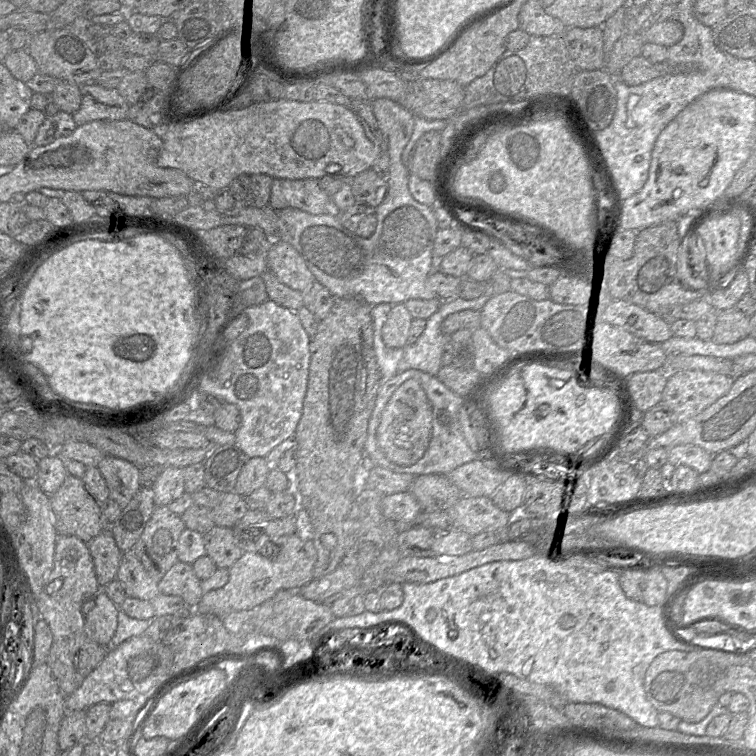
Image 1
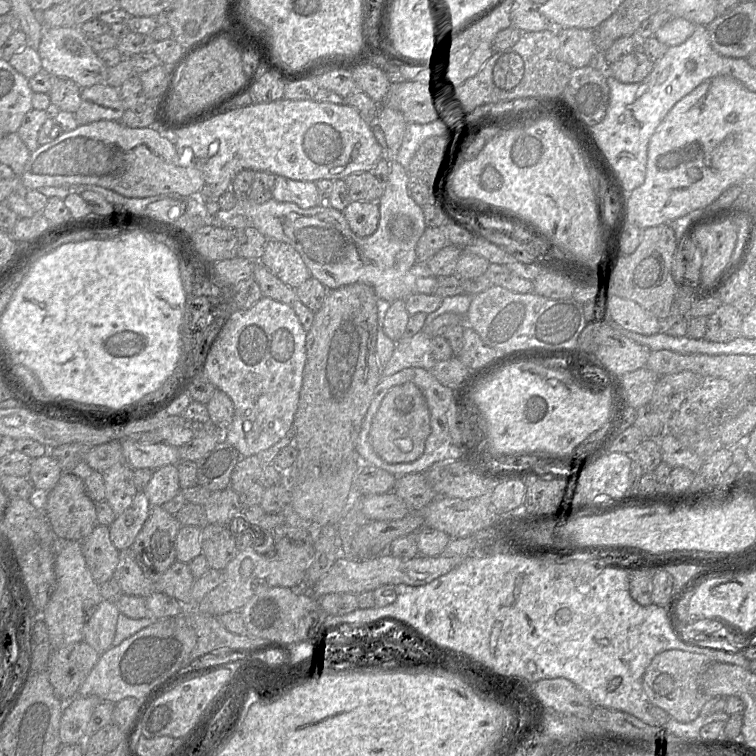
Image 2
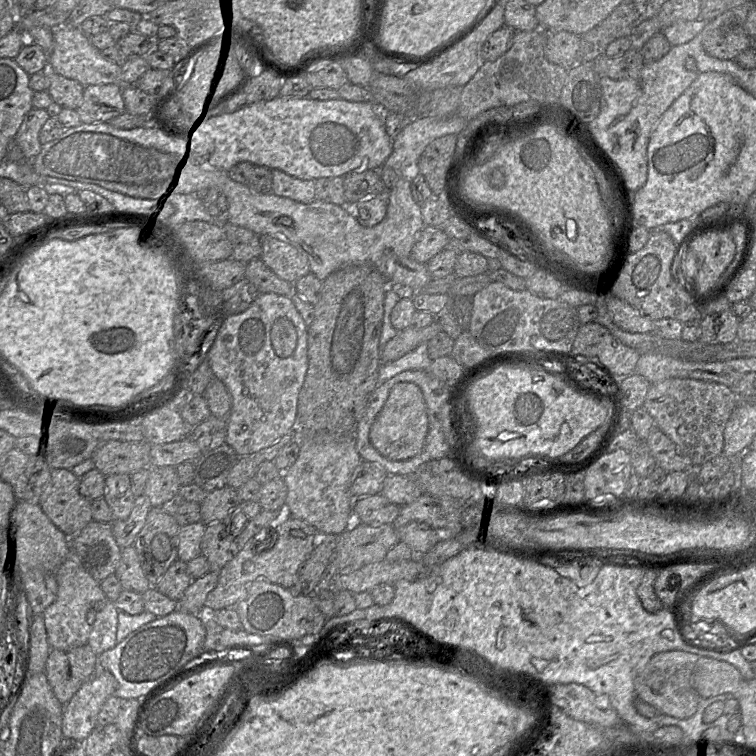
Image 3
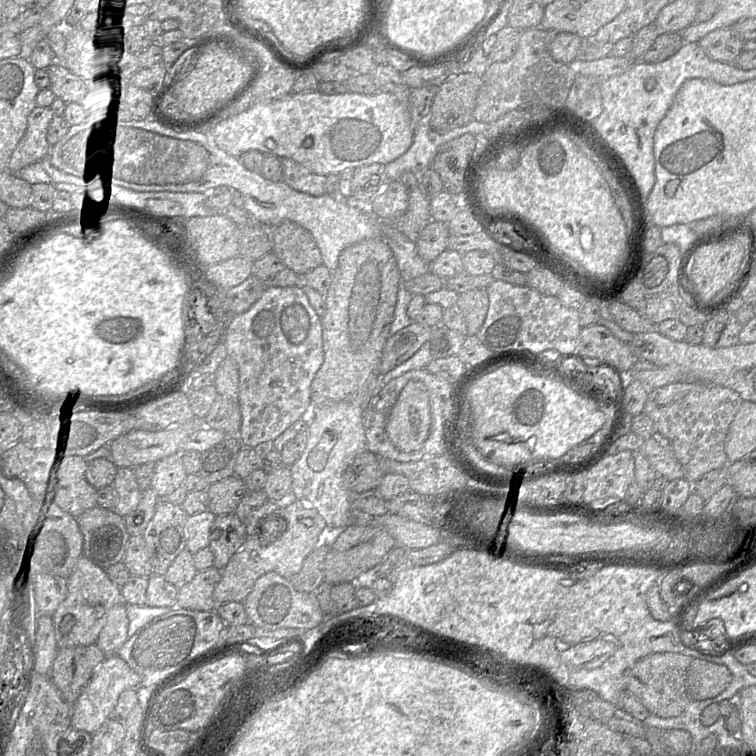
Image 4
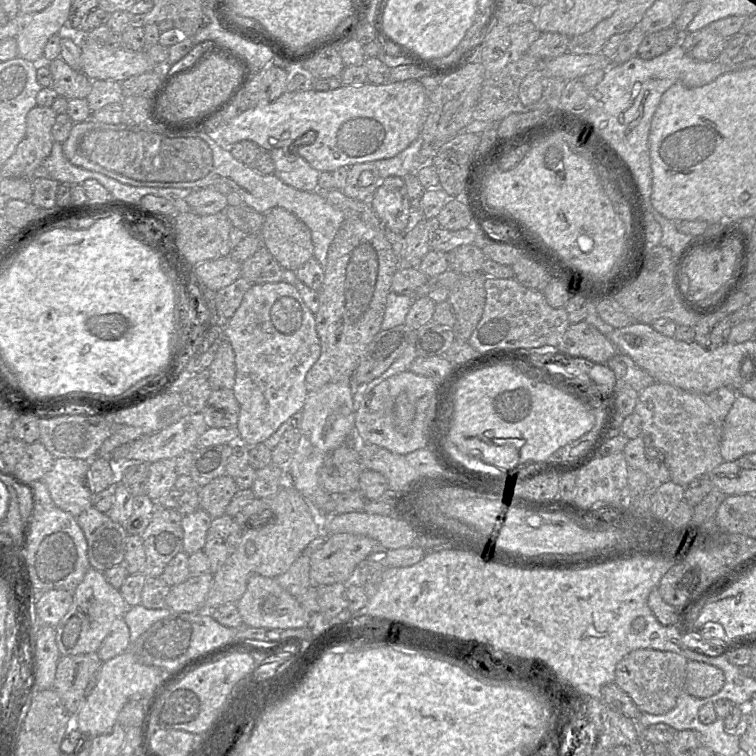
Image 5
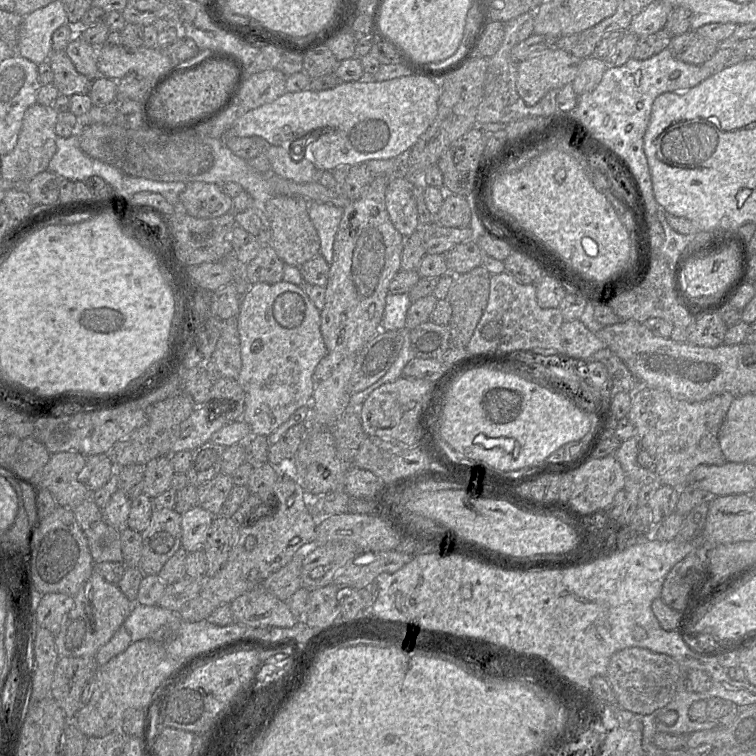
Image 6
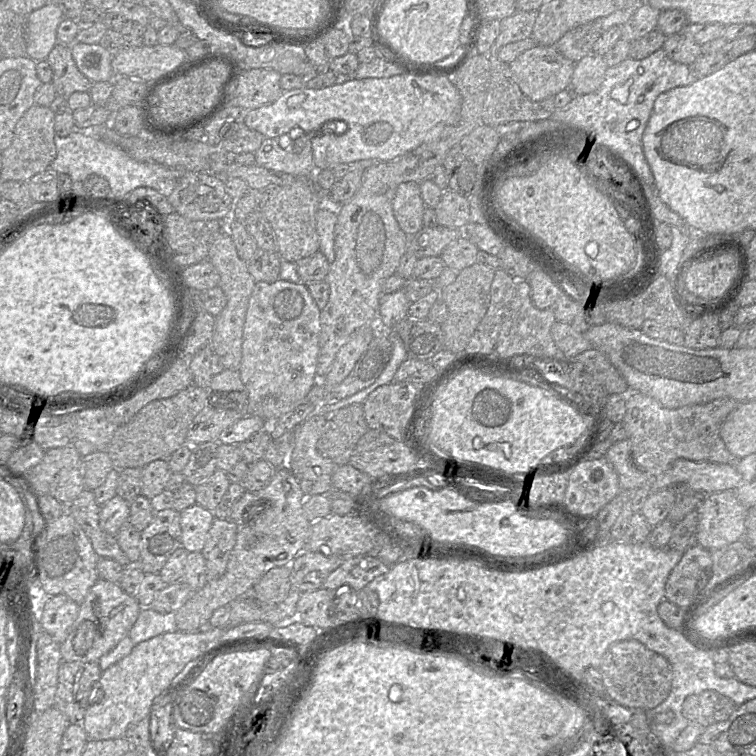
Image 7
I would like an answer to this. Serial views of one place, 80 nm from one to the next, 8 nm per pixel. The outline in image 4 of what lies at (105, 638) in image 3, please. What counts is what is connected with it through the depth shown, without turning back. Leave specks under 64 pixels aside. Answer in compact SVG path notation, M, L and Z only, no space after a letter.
M124 602L113 606L108 612L105 626L101 630L96 645L106 655L115 655L128 639L128 618Z

